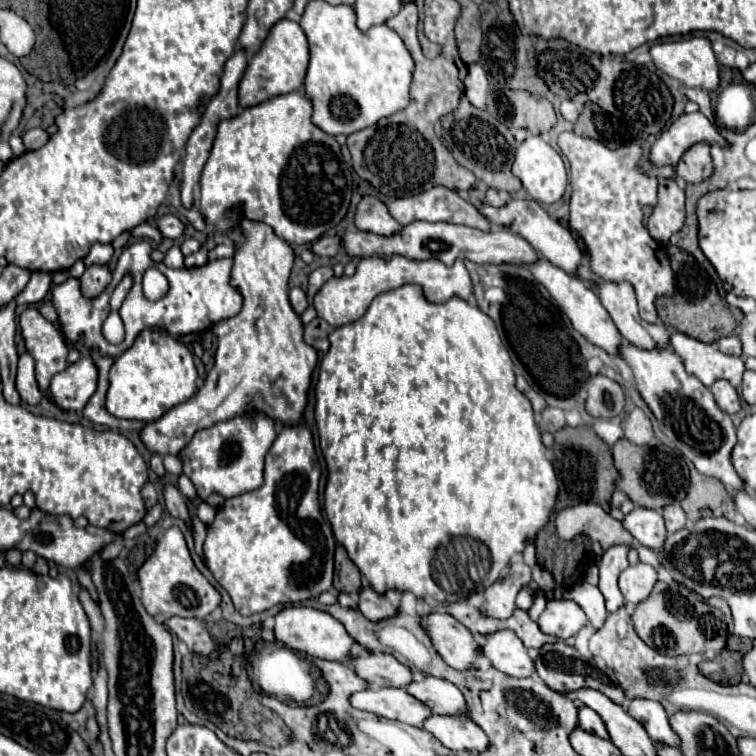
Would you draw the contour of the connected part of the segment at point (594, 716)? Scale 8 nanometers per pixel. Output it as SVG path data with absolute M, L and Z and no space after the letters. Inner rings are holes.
M582 707L582 709L580 709L580 713L578 713L578 725L580 725L584 731L588 731L588 733L594 733L594 735L598 735L598 737L602 737L602 739L608 739L608 731L606 731L604 721L602 721L600 715L598 715L594 709L590 709L590 707Z

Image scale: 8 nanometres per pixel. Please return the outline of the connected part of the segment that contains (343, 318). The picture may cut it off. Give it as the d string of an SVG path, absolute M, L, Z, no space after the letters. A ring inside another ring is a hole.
M372 255L370 259L360 259L356 273L352 277L342 275L342 277L332 277L330 281L326 281L314 297L314 307L318 311L318 317L326 319L332 327L342 327L346 323L358 321L378 293L396 289L406 283L420 285L426 301L430 303L444 303L452 297L460 297L468 301L472 297L472 279L462 259L458 259L452 267L448 267L438 259L412 261L402 255L392 255L390 259L382 259L382 255Z

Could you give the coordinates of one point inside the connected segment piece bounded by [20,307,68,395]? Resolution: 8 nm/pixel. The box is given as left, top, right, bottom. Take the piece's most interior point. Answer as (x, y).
(44, 343)

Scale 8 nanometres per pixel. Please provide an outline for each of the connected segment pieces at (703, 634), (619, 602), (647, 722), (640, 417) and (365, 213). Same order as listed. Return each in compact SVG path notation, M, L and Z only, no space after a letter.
M658 581L650 593L650 597L638 603L632 615L636 633L640 639L662 655L690 655L690 653L706 653L706 651L722 651L726 639L732 635L732 617L730 607L724 599L712 597L702 599L698 593L688 587L672 581Z
M614 545L604 553L600 561L600 585L598 587L604 595L608 613L614 613L620 607L624 607L624 597L618 589L618 575L628 567L626 553L628 553L628 545Z
M632 699L628 705L628 713L644 725L644 729L654 741L666 743L666 747L678 747L678 735L674 735L660 701Z
M632 409L628 413L628 419L626 419L626 425L624 425L624 437L636 445L646 445L652 437L654 437L654 431L652 431L652 423L650 419L644 415L642 409Z
M366 195L356 211L356 229L386 237L402 231L402 225L388 213L386 205L380 199Z

